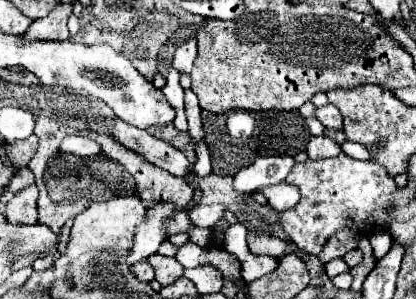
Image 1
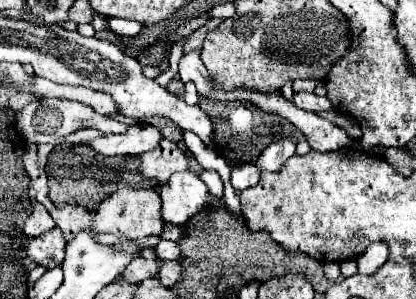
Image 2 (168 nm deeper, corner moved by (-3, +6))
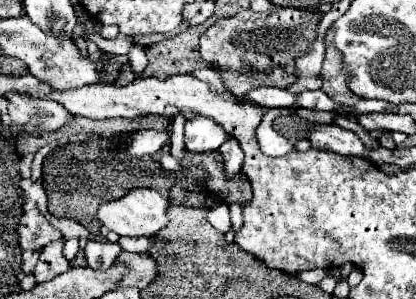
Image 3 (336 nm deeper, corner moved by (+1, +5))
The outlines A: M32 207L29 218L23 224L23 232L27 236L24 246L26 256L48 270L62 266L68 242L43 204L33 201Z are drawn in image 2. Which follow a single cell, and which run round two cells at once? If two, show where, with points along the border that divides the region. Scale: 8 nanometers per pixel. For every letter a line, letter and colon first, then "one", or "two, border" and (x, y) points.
A: two, border (56, 227), (48, 228), (37, 236), (27, 238)

